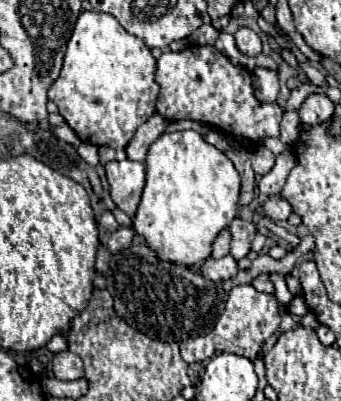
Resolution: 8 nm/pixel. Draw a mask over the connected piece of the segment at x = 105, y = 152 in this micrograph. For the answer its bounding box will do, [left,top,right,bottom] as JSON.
[98,146,126,165]

